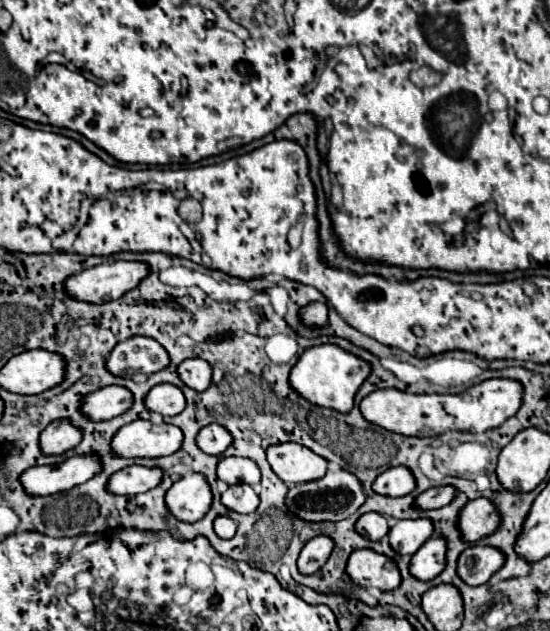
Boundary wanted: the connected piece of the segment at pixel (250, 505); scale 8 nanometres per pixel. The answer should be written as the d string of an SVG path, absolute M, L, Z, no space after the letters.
M238 483L238 485L230 485L224 493L222 493L222 503L238 513L254 513L258 509L260 497L258 493L246 485L246 483Z

